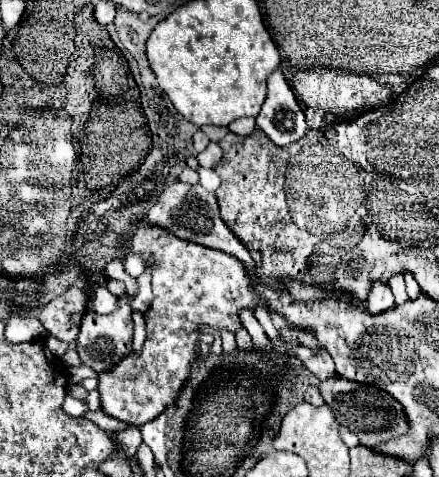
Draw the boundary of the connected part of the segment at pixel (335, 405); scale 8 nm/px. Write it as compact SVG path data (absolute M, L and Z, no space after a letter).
M333 376L329 380L323 380L319 384L319 390L325 398L325 404L333 408L333 414L339 424L347 426L351 432L355 432L363 446L377 446L391 442L395 438L401 438L409 430L409 420L403 410L403 406L385 390L379 390L377 386L353 382L341 376Z

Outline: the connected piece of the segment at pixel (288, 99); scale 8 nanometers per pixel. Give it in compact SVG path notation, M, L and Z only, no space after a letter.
M275 70L267 80L267 100L257 116L257 126L277 146L289 146L307 132L305 114L281 70Z

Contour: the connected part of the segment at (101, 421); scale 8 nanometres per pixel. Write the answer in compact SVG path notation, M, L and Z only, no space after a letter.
M97 410L97 412L85 412L83 418L95 422L103 432L117 432L117 430L125 428L125 422L117 422L115 418L109 418L107 414L101 414L101 410Z

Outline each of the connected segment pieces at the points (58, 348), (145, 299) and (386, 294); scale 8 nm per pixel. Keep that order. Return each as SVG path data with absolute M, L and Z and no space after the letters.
M53 336L46 338L46 344L50 351L58 357L62 357L66 351L75 350L77 347L76 341L64 343Z
M145 270L145 272L137 278L137 282L139 282L139 292L137 292L137 296L131 300L131 308L145 312L145 310L149 308L151 300L153 300L153 294L151 294L151 270Z
M373 284L367 302L369 302L367 312L369 312L371 316L383 314L383 312L387 312L387 310L391 310L391 308L395 306L395 302L393 302L393 294L391 294L391 288L389 288L387 284Z

